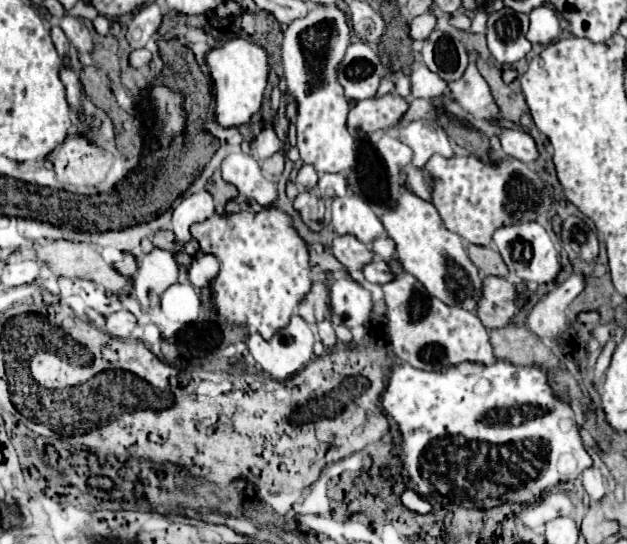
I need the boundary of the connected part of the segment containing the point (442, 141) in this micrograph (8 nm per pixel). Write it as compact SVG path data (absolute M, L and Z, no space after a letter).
M434 120L410 122L408 126L400 128L400 140L412 148L414 152L412 164L416 168L422 168L432 154L442 154L446 158L454 154L450 146L450 138Z

